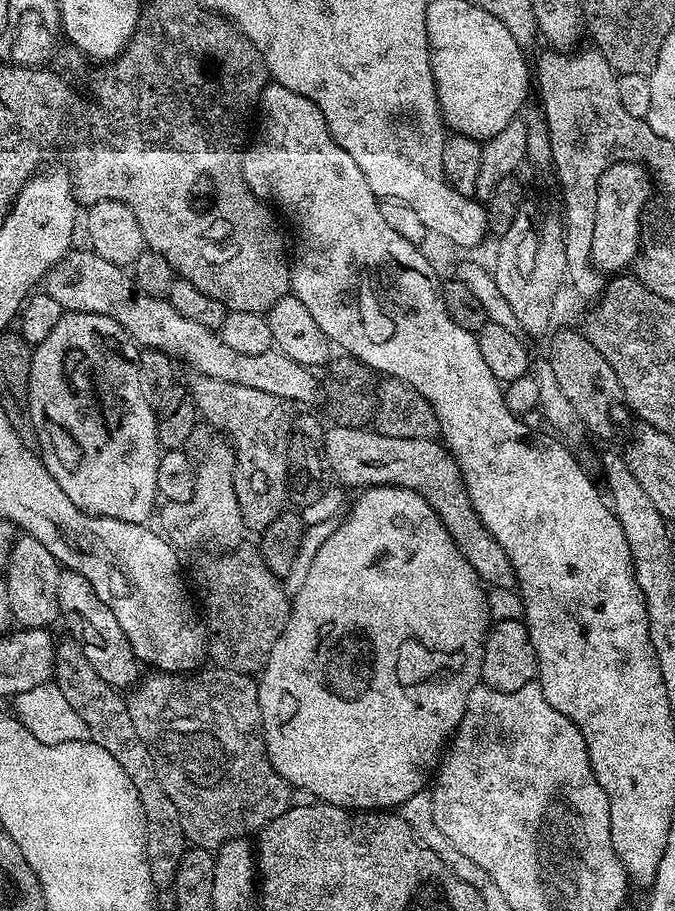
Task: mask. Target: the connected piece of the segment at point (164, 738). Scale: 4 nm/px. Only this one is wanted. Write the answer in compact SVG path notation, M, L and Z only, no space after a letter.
M204 666L195 672L161 672L153 671L145 675L127 693L128 709L130 710L130 722L134 722L134 730L138 730L138 738L150 750L152 760L156 763L156 777L162 782L162 790L174 802L174 806L180 815L184 839L189 845L209 850L219 850L227 840L232 840L263 828L274 818L278 818L288 807L290 807L290 785L284 781L282 774L273 770L272 763L268 757L268 751L264 748L264 723L258 706L257 681L246 672L231 672L225 668L215 666Z

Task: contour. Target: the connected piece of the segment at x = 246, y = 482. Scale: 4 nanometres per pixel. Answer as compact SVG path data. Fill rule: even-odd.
M199 374L191 378L190 395L197 413L217 433L225 432L229 436L230 447L236 453L234 490L238 494L244 526L249 533L259 534L285 511L289 499L287 490L283 488L289 416L286 400L266 394L266 390L254 390L218 378Z

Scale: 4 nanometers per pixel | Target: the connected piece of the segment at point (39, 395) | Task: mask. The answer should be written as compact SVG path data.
M65 311L64 317L58 322L58 326L54 326L53 332L41 344L35 345L32 349L28 405L36 431L40 461L46 466L46 470L52 475L54 482L58 482L58 486L62 486L66 498L70 498L70 502L74 502L74 506L78 506L78 510L83 512L89 512L95 516L105 516L106 518L118 518L122 522L144 524L147 521L147 516L152 512L152 507L154 507L153 512L157 507L158 462L162 449L156 437L154 404L153 401L146 398L146 394L142 390L140 365L137 357L133 353L132 356L128 353L131 348L134 348L134 344L128 335L128 331L118 322L114 322L114 318L102 314L90 314L89 312Z

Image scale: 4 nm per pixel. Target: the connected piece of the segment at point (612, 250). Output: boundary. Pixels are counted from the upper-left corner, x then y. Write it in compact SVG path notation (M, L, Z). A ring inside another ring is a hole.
M618 160L608 165L596 184L596 209L592 235L592 263L601 273L616 274L635 261L642 248L640 211L654 196L654 181L647 168L634 160Z

